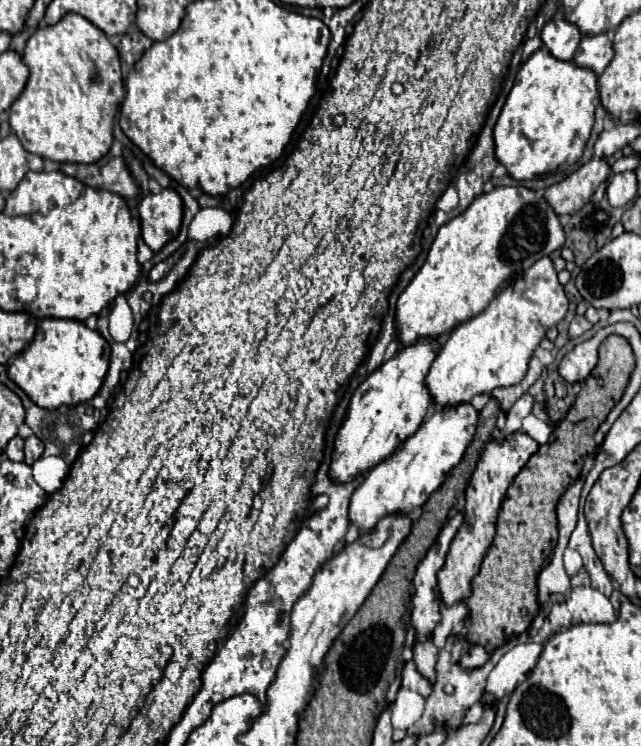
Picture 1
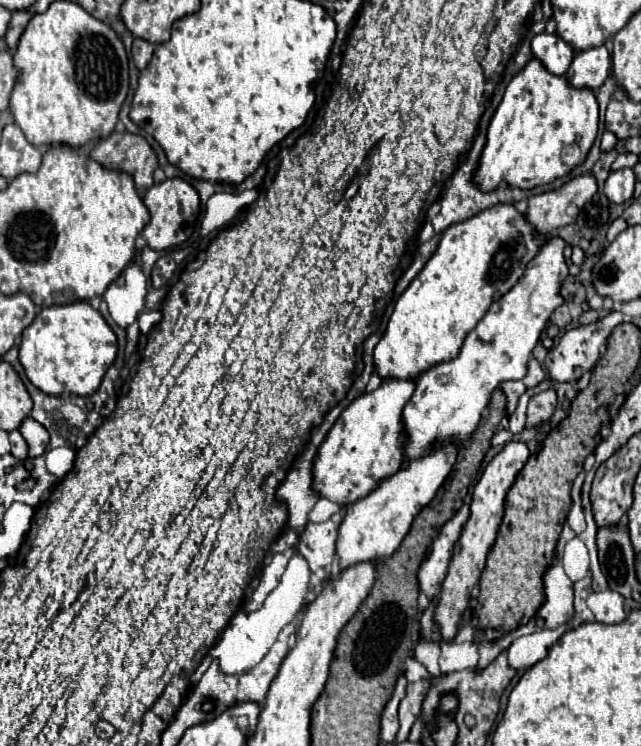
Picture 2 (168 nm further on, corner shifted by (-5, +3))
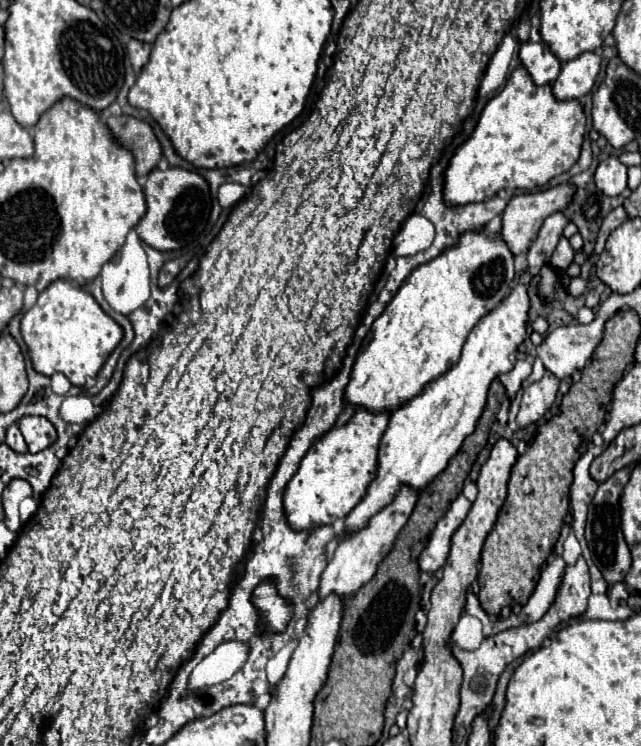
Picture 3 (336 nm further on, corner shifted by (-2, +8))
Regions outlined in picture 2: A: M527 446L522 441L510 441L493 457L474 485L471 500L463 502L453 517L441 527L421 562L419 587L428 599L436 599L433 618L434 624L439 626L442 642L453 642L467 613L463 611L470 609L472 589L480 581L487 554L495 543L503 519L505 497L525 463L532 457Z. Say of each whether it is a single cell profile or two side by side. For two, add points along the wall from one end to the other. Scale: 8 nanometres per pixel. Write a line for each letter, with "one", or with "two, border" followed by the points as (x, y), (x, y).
A: two, border (469, 502), (469, 516), (460, 530), (452, 550), (450, 561), (436, 599)

